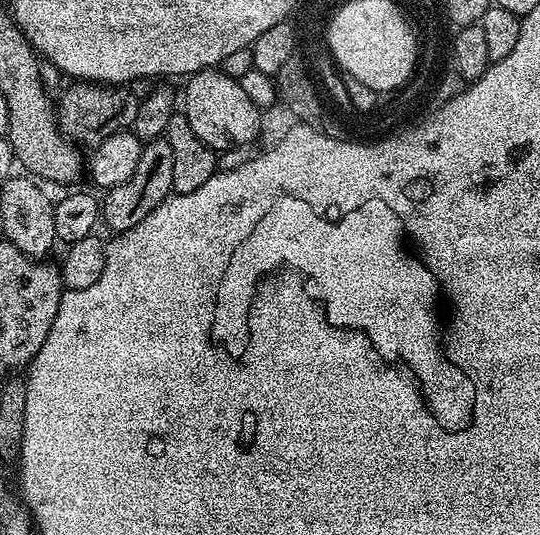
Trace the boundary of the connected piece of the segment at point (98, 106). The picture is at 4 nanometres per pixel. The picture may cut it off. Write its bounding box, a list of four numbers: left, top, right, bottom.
[57,81,138,145]

